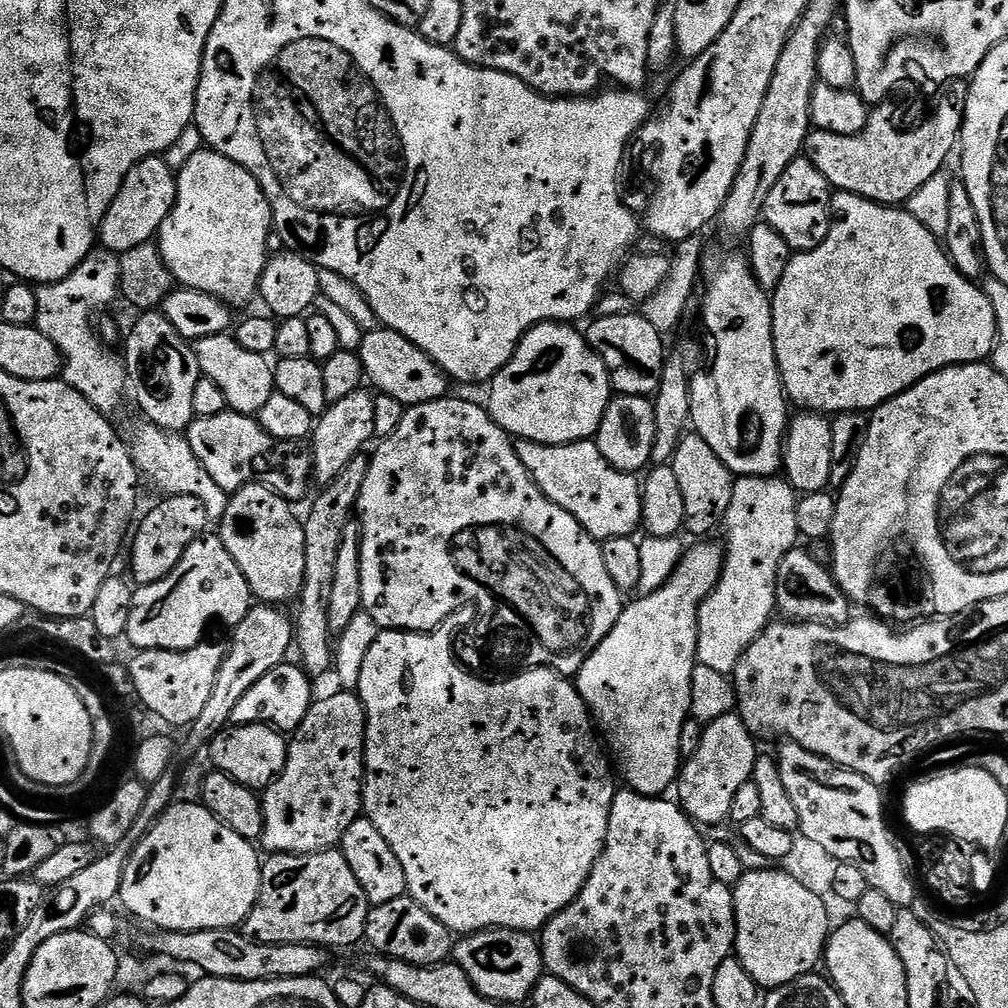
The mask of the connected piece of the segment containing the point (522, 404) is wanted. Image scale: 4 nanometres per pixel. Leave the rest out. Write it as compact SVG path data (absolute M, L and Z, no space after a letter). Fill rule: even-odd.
M568 322L535 324L516 345L506 366L490 381L492 393L486 407L492 420L503 432L516 440L529 440L539 444L573 444L579 440L592 440L606 414L606 406L614 395L612 378L604 359L592 349L583 331L575 332Z

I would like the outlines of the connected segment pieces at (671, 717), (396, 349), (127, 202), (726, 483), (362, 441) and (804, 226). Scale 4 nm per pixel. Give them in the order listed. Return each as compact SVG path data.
M696 542L696 544L687 549L681 560L677 564L677 568L670 574L669 580L654 593L648 595L641 595L638 600L634 601L632 605L625 607L621 611L618 622L610 630L607 638L597 646L590 654L590 658L586 658L586 662L582 666L582 670L576 673L574 683L577 690L580 691L582 699L588 703L588 710L592 714L595 727L602 733L604 731L603 739L608 739L607 747L613 748L616 751L616 760L620 763L620 772L624 775L624 780L629 789L633 792L641 792L644 796L658 796L663 797L667 788L671 789L675 785L680 770L682 767L682 757L680 754L680 739L682 738L682 726L690 718L692 707L690 706L690 682L692 681L692 672L695 670L696 663L696 647L698 646L698 614L700 607L710 593L714 590L714 586L718 586L720 575L724 569L724 558L726 555L725 549L720 548L716 544L708 544L712 542Z
M381 326L372 332L364 333L358 355L364 367L367 383L381 397L389 396L390 399L404 404L403 406L411 406L442 400L449 395L450 380L443 370L427 354L418 350L414 342L402 338L402 334L392 332L389 328Z
M163 155L147 156L134 165L122 182L122 190L118 190L114 202L110 202L110 210L106 210L102 218L99 243L109 252L123 254L155 241L162 222L166 222L176 204L176 178L177 173L166 166Z
M685 434L680 439L680 444L676 447L676 453L672 455L670 461L674 475L678 477L678 483L682 490L682 499L686 501L686 518L684 519L684 532L687 535L696 537L692 538L708 538L715 528L719 529L724 523L724 515L730 510L730 498L732 497L732 485L734 477L732 472L722 462L722 458L718 458L718 454L714 454L714 450L710 450L710 446L706 446L706 442L701 436L695 434Z
M361 386L349 397L331 401L323 416L315 421L314 431L310 437L310 451L312 474L317 485L332 484L334 478L338 478L342 470L346 470L348 463L365 451L364 447L371 442L372 435L376 432L375 399L377 400L377 397L367 387Z
M798 158L786 166L782 178L774 182L774 190L764 203L763 219L786 240L793 253L809 252L826 238L833 222L834 189L828 179L806 158Z

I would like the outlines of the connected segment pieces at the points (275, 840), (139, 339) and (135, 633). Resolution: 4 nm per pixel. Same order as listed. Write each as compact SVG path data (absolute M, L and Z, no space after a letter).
M336 690L333 696L317 699L296 727L294 739L288 746L286 766L271 786L263 789L264 832L259 843L268 854L293 852L310 854L335 849L346 834L346 826L358 819L362 812L364 787L364 731L368 719L359 695L352 690Z
M163 311L137 315L136 325L122 351L126 365L126 384L136 395L136 404L148 415L147 423L166 432L183 433L194 419L194 386L200 381L195 347L174 330Z
M205 534L190 542L178 566L166 578L133 591L126 640L136 650L190 650L202 643L204 631L215 620L235 626L253 607L254 597L242 570L238 570L238 562L230 558L230 550L226 550L219 535Z

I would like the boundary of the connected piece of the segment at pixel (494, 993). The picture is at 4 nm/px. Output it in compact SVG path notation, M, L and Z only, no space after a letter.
M489 928L457 939L454 960L482 995L506 1006L520 1004L531 997L534 986L545 975L544 953L535 935L514 928Z

